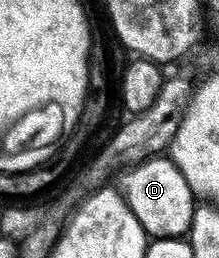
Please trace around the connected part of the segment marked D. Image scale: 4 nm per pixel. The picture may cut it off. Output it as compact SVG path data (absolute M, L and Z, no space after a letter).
M168 156L148 157L137 165L128 166L121 175L119 192L127 207L131 207L135 219L139 219L145 234L153 239L184 238L188 234L195 208L195 194Z

